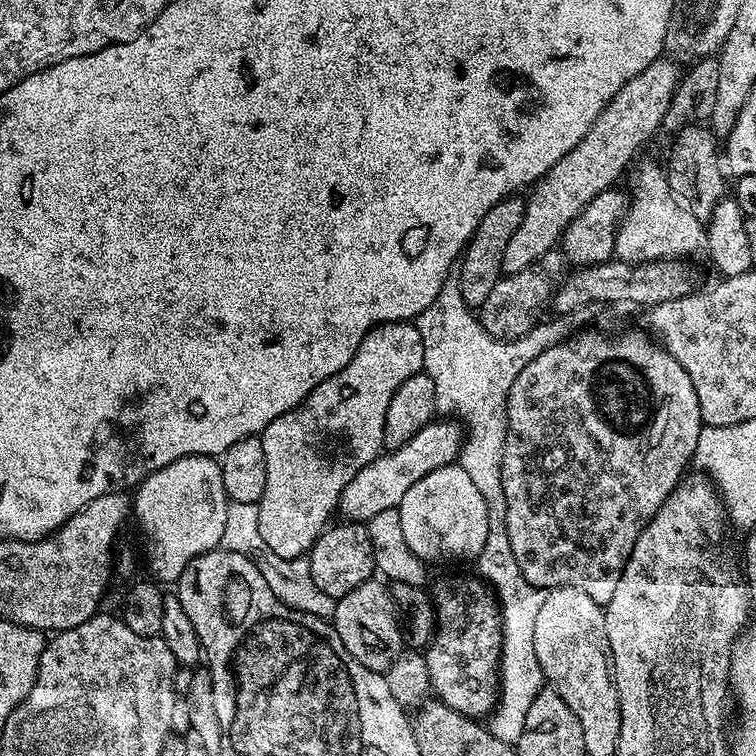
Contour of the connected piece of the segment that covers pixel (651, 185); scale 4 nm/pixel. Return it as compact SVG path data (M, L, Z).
M642 160L630 172L630 211L620 221L620 229L616 231L615 259L627 264L649 264L654 260L688 258L684 256L694 255L699 248L701 251L706 244L705 225L674 198L667 171L652 160Z

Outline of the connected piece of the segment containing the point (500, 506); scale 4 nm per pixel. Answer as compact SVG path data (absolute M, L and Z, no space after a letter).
M453 266L448 271L446 282L442 282L442 290L438 290L438 298L422 310L422 314L416 317L414 323L418 334L422 334L422 346L424 347L423 371L434 378L434 398L436 399L436 411L448 418L455 418L462 422L466 439L460 448L458 463L462 470L474 482L474 486L481 492L482 498L486 498L486 546L482 546L482 554L475 561L475 571L479 579L485 581L489 588L496 594L500 609L500 625L502 626L502 642L500 643L500 695L496 701L494 711L487 721L488 731L493 732L502 742L515 746L522 738L522 730L526 726L526 710L530 710L530 702L545 687L546 681L542 674L542 666L536 663L534 654L534 618L538 603L538 589L526 578L522 578L522 570L518 570L518 562L514 562L514 550L510 550L510 534L506 534L506 494L502 494L502 450L506 446L506 430L508 419L506 418L506 406L510 386L514 386L514 378L538 358L548 348L556 344L563 344L573 335L572 327L576 324L577 317L572 314L560 314L557 320L545 319L535 324L528 333L521 336L515 342L501 342L492 337L486 329L480 325L477 313L469 308L462 298L460 289L460 269Z

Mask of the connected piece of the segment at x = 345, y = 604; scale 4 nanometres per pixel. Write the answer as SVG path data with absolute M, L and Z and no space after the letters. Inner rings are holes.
M376 578L362 582L362 586L337 599L334 617L334 627L338 638L342 638L342 646L346 646L346 650L350 650L352 657L362 666L381 674L387 671L405 647L398 609L392 602L391 591L383 586Z

